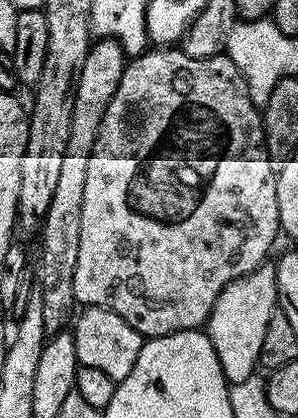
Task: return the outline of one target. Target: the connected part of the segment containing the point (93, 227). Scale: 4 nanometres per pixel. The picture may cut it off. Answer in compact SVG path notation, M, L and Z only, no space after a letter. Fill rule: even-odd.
M146 49L140 55L130 58L126 62L123 77L119 77L119 87L115 89L115 95L111 97L111 101L107 105L107 113L103 113L103 121L99 125L95 137L95 149L91 149L91 161L87 161L87 182L83 193L83 222L79 228L79 261L75 261L74 300L85 307L102 307L103 309L111 309L111 313L119 313L119 317L123 317L123 321L127 321L127 325L131 325L131 329L135 329L143 337L150 339L176 331L196 331L208 324L211 309L215 305L219 293L223 293L223 289L228 283L244 275L250 275L253 270L270 258L269 250L272 249L273 242L276 241L280 231L277 171L273 160L269 158L269 150L265 147L263 115L251 101L245 79L239 73L239 69L235 69L235 65L230 61L229 56L222 53L215 57L196 59L195 57L187 57L187 53L180 49Z

